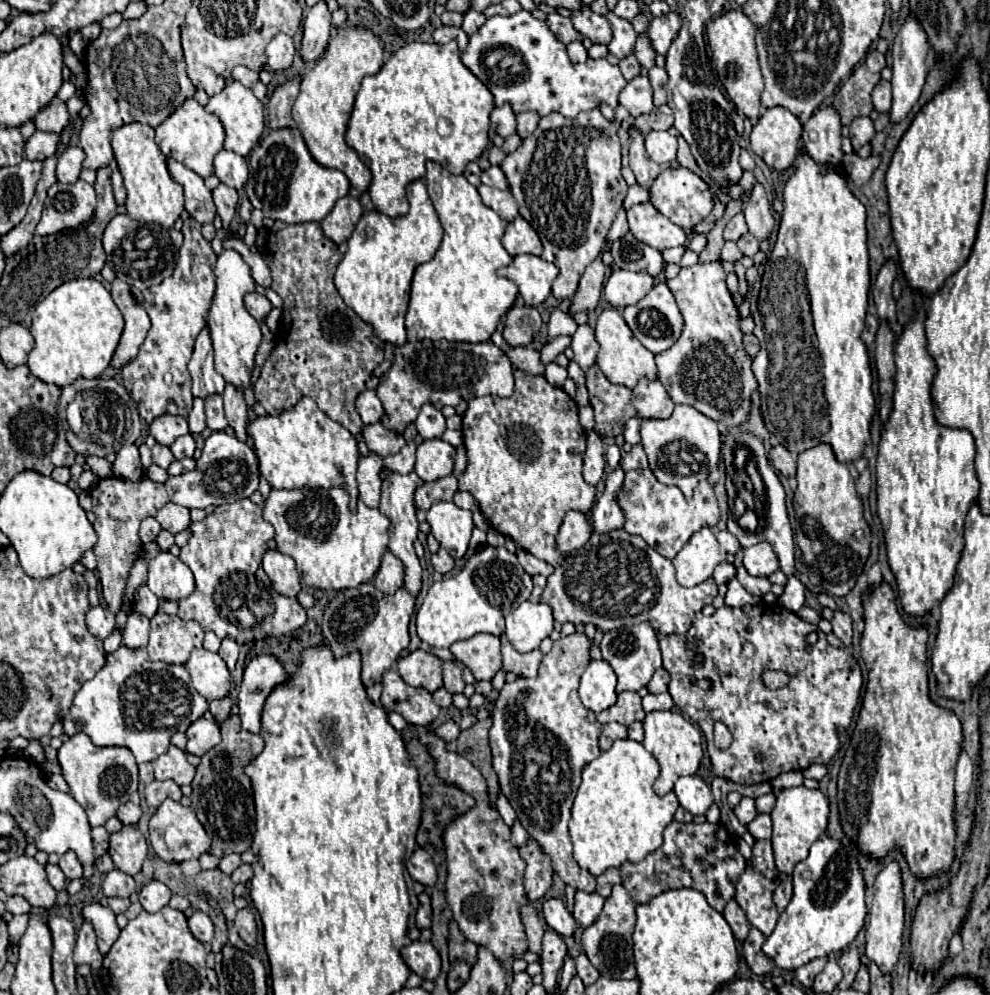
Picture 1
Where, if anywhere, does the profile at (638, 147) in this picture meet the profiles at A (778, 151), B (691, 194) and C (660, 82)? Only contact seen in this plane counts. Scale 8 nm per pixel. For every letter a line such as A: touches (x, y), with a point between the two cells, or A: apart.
A: apart
B: touches (655, 178)
C: apart

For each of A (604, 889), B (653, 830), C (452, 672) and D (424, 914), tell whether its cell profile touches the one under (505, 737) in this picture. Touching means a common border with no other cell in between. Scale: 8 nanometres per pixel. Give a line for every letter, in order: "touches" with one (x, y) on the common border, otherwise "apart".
A: touches (596, 884)
B: touches (570, 817)
C: apart
D: apart

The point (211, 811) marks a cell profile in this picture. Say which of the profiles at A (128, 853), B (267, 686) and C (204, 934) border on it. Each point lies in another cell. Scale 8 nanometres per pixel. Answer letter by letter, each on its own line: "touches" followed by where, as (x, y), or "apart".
A: apart
B: touches (246, 729)
C: apart

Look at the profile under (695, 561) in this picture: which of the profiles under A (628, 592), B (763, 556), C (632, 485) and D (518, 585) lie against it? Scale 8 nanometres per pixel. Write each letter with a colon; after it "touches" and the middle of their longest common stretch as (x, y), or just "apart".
A: touches (684, 585)
B: apart
C: touches (690, 537)
D: apart

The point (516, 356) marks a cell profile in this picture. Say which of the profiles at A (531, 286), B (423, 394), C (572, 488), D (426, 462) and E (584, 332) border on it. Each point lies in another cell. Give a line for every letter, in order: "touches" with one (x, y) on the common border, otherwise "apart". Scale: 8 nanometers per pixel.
A: apart
B: touches (504, 351)
C: touches (528, 373)
D: apart
E: apart

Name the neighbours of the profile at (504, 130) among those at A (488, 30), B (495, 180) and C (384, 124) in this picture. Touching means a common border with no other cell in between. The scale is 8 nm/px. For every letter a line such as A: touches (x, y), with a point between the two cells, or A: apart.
A: touches (510, 104)
B: apart
C: touches (489, 116)

